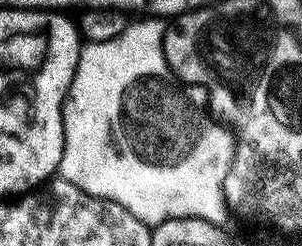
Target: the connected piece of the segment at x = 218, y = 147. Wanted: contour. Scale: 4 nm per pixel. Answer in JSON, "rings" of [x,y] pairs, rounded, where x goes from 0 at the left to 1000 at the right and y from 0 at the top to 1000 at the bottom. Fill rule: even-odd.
{"rings":[[[523,73],[447,81],[457,85],[421,93],[417,118],[384,154],[358,154],[358,171],[275,175],[225,402],[205,431],[212,610],[192,663],[202,728],[341,813],[381,813],[487,919],[613,878],[745,915],[755,850],[735,724],[755,602],[748,618],[735,569],[642,602],[642,439],[543,236],[536,159],[550,98]]]}

